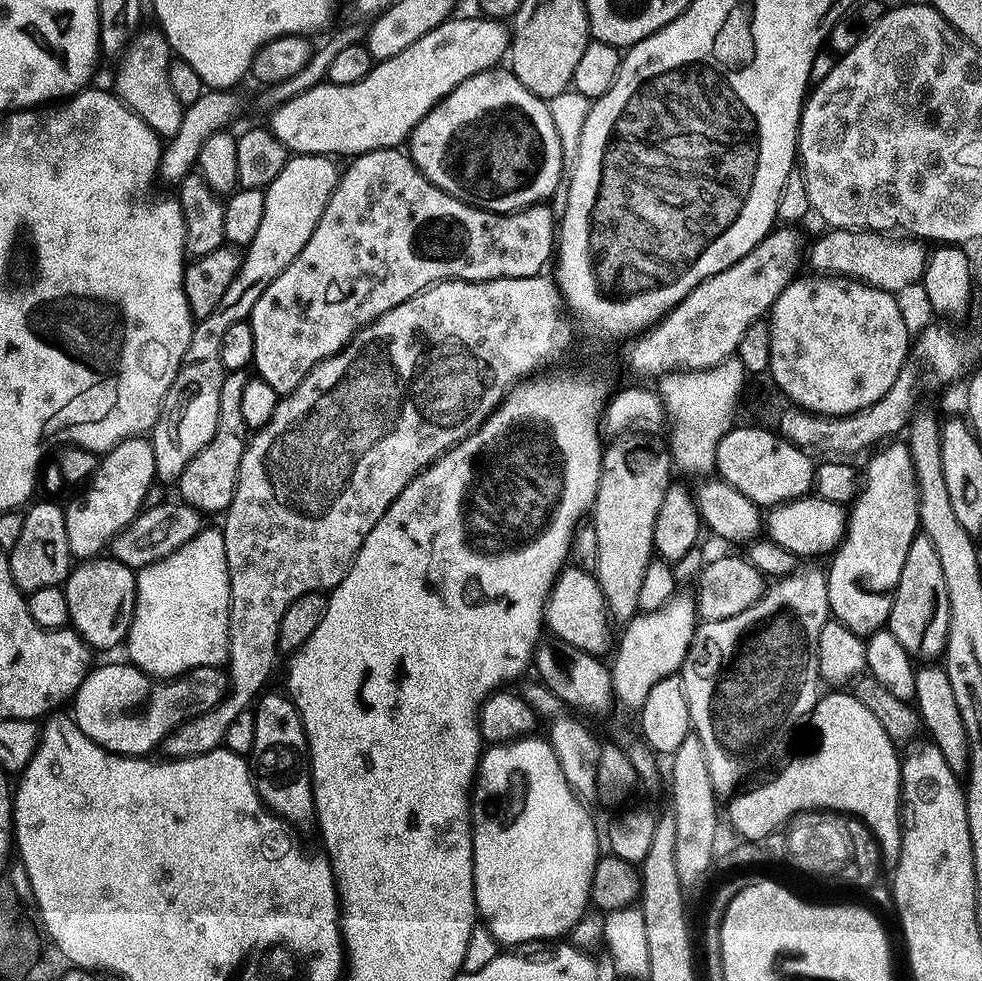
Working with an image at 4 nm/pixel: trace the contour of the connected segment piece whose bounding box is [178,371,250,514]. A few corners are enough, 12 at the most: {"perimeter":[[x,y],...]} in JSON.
{"perimeter":[[247,371],[218,390],[214,438],[182,470],[179,499],[201,514],[234,498],[250,430]]}

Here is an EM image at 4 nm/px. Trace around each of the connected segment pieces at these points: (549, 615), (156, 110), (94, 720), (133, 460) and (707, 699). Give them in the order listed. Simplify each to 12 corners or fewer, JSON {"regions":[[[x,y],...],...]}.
{"regions":[[[565,567],[548,593],[553,637],[603,657],[613,625],[595,575]],[[135,33],[114,92],[171,138],[185,105],[170,86],[168,40]],[[97,663],[76,724],[119,756],[147,757],[227,692],[220,666],[153,678]],[[151,439],[103,453],[64,508],[76,558],[96,558],[157,479]],[[828,577],[703,621],[678,673],[717,797],[820,701]]]}

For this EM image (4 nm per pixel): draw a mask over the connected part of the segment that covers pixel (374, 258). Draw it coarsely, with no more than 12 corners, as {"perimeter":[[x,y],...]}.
{"perimeter":[[400,148],[340,173],[254,302],[277,394],[443,280],[539,276],[547,203],[487,212]]}

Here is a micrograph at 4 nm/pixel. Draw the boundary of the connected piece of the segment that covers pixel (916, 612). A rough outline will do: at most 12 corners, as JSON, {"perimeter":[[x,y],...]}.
{"perimeter":[[917,534],[887,631],[920,662],[943,657],[950,602],[938,550]]}

